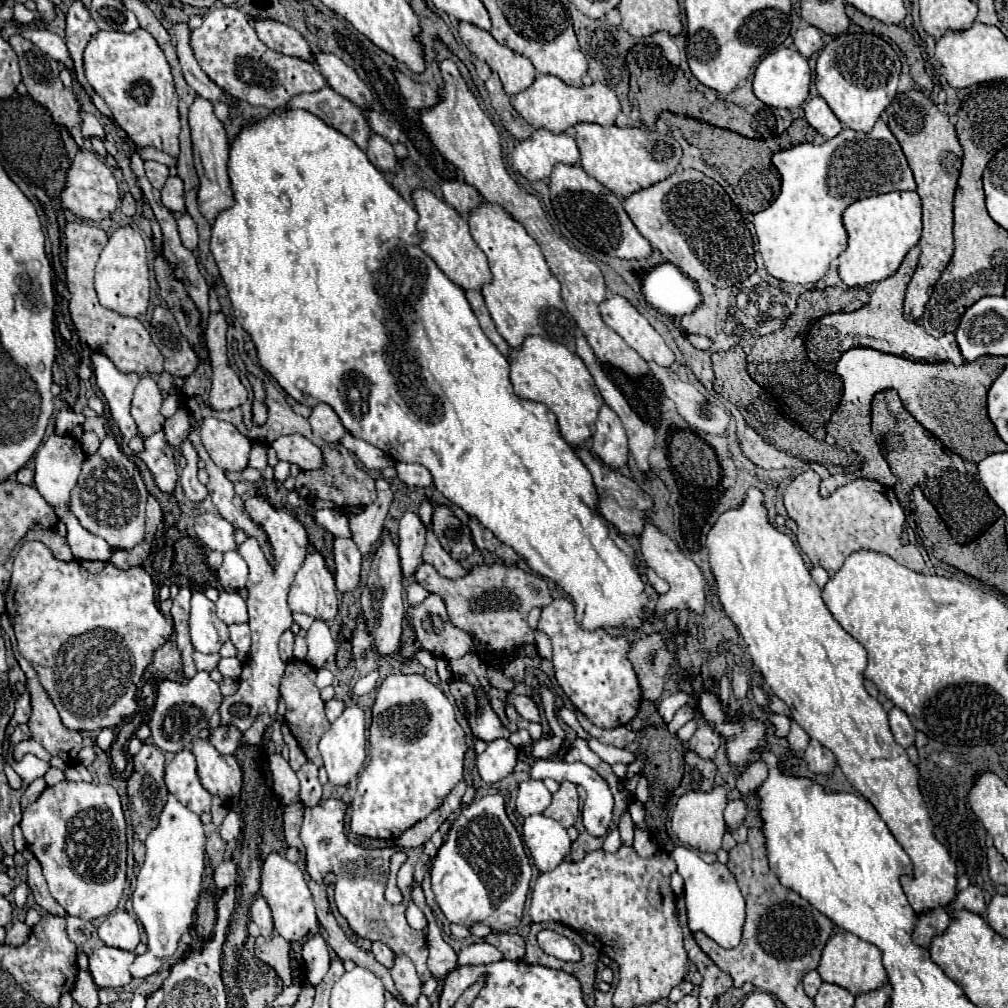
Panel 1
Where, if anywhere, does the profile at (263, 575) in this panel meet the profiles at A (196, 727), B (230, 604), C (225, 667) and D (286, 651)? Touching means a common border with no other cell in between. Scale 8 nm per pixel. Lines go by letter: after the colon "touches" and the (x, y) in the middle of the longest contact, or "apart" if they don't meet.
A: touches (221, 704)
B: touches (247, 610)
C: touches (241, 671)
D: touches (278, 647)

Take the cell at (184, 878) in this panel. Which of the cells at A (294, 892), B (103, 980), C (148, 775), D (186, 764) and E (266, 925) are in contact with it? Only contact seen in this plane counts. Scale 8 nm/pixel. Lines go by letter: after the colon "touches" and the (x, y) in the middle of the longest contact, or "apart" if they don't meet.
A: apart
B: touches (130, 966)
C: touches (151, 829)
D: touches (182, 804)
E: apart

